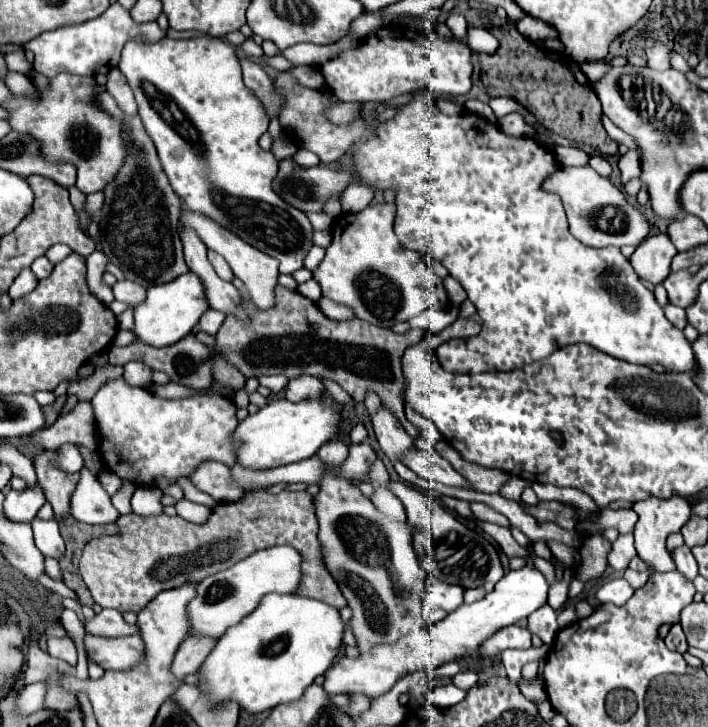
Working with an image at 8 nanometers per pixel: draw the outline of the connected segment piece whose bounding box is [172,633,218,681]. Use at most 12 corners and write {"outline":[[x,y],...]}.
{"outline":[[188,635],[172,673],[182,681],[196,673],[218,639]]}

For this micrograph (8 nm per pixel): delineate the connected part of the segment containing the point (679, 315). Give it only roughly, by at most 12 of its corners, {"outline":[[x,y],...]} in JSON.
{"outline":[[666,305],[664,313],[678,329],[686,327],[686,313],[676,305]]}

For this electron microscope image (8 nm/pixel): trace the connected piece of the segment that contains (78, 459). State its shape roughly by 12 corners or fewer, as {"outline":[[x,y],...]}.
{"outline":[[64,445],[58,451],[60,469],[76,473],[84,459],[76,445]]}

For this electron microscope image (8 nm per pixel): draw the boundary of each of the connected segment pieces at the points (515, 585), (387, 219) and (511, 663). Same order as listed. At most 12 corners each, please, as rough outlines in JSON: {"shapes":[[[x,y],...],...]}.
{"shapes":[[[534,565],[494,591],[326,671],[328,695],[386,693],[546,605]],[[394,203],[342,215],[314,271],[324,297],[392,327],[445,290],[398,243]],[[546,644],[515,652],[502,652],[501,662],[507,677],[517,683],[521,668],[530,660],[544,659],[550,651]]]}

